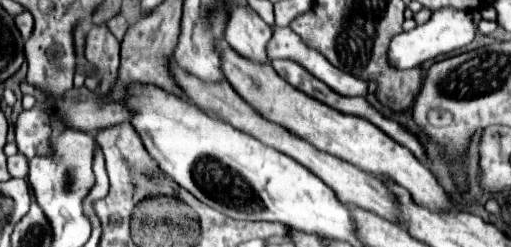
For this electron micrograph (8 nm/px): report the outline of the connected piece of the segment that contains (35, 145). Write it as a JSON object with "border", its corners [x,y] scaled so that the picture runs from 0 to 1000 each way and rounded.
{"border":[[[82,429],[47,445],[31,494],[31,591],[59,648],[63,632],[90,623],[98,607],[102,502]]]}

